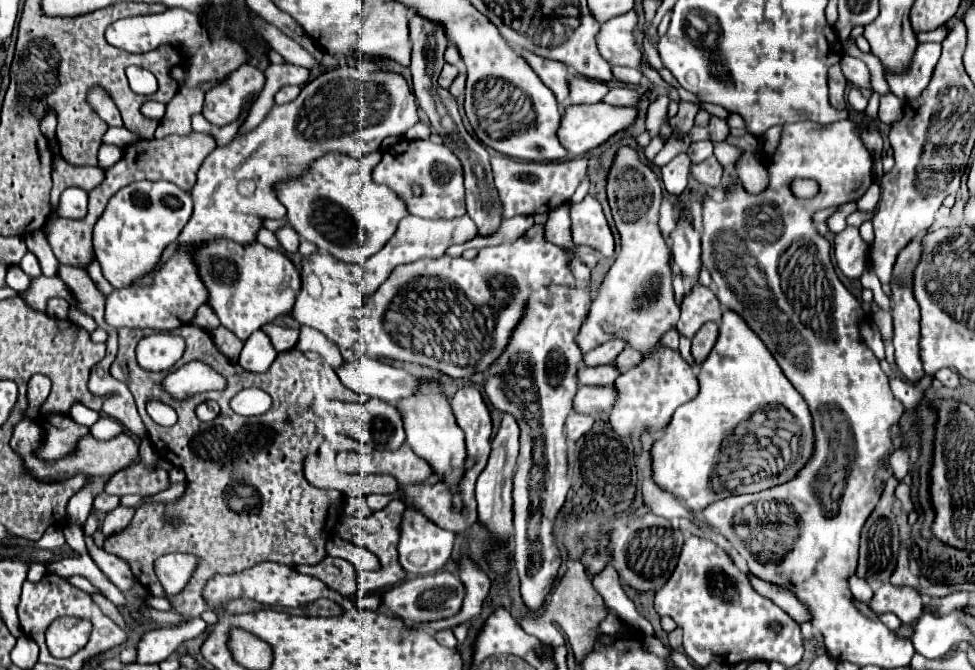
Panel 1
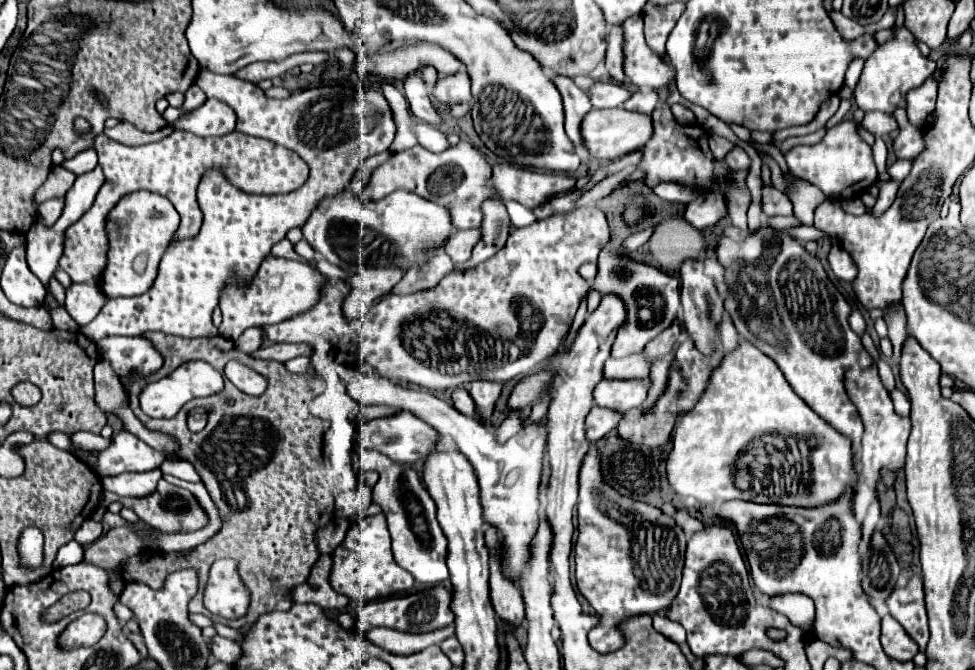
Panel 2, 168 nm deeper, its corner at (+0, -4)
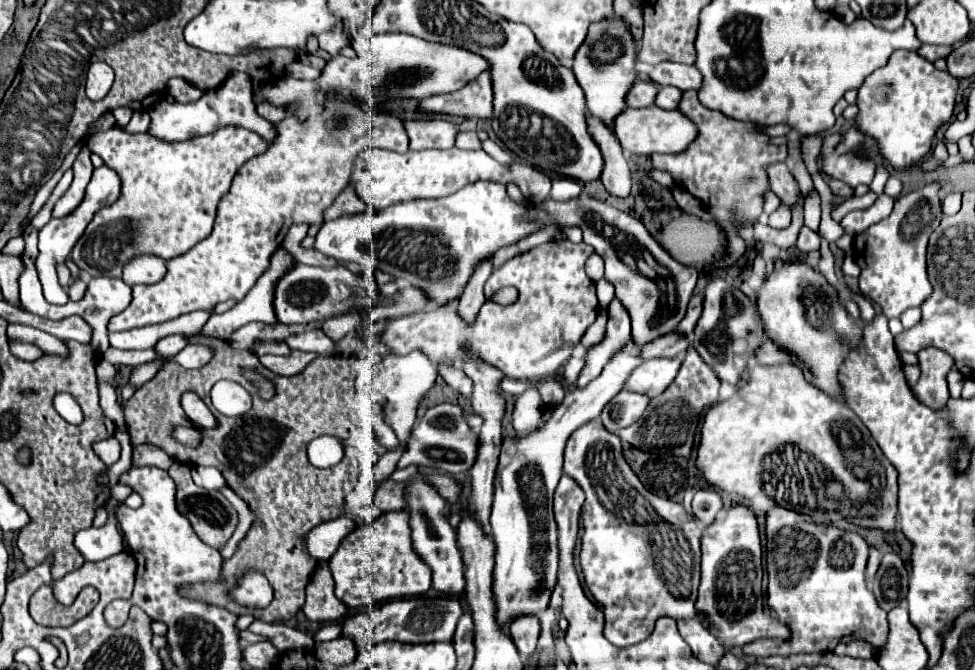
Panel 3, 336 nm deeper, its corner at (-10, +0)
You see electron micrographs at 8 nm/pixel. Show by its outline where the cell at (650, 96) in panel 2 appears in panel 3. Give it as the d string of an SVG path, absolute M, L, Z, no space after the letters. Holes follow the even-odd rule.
M663 86L663 88L659 90L659 96L657 96L655 104L657 104L659 108L665 108L665 110L675 110L675 108L679 106L679 102L681 102L681 96L683 96L683 92L681 92L679 88Z

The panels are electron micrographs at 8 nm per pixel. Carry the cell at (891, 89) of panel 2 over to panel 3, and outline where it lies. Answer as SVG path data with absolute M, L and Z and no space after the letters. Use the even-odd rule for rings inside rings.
M893 52L883 68L871 72L859 88L855 126L877 140L879 156L895 170L917 166L931 154L937 130L953 116L959 82L937 70L917 52Z

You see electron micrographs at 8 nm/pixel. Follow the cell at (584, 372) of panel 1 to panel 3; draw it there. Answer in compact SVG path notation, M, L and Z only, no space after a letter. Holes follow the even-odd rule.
M679 332L663 334L643 346L643 360L649 358L675 358L683 356L689 348L689 338Z

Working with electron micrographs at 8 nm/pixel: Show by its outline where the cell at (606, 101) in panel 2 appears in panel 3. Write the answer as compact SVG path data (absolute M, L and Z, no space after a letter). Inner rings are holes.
M635 82L635 88L631 88L631 96L627 96L629 108L647 108L655 104L655 96L659 92L659 84L653 82Z

